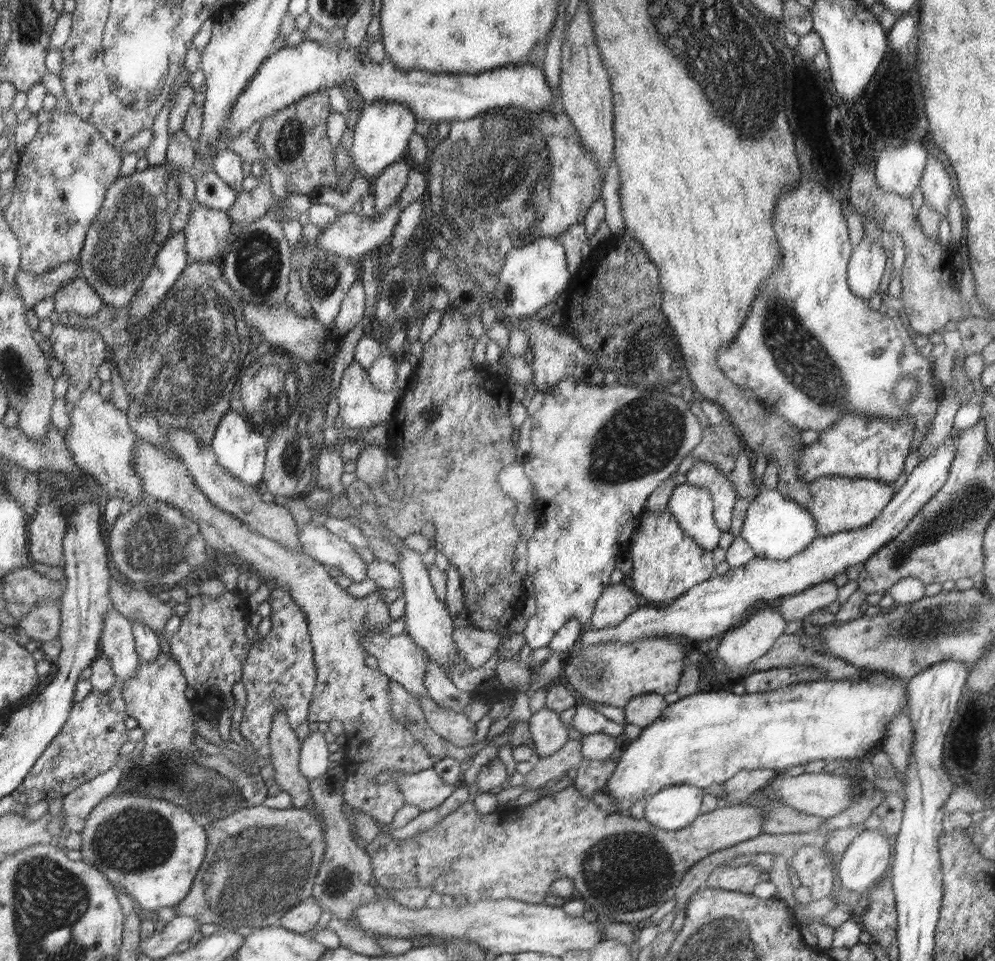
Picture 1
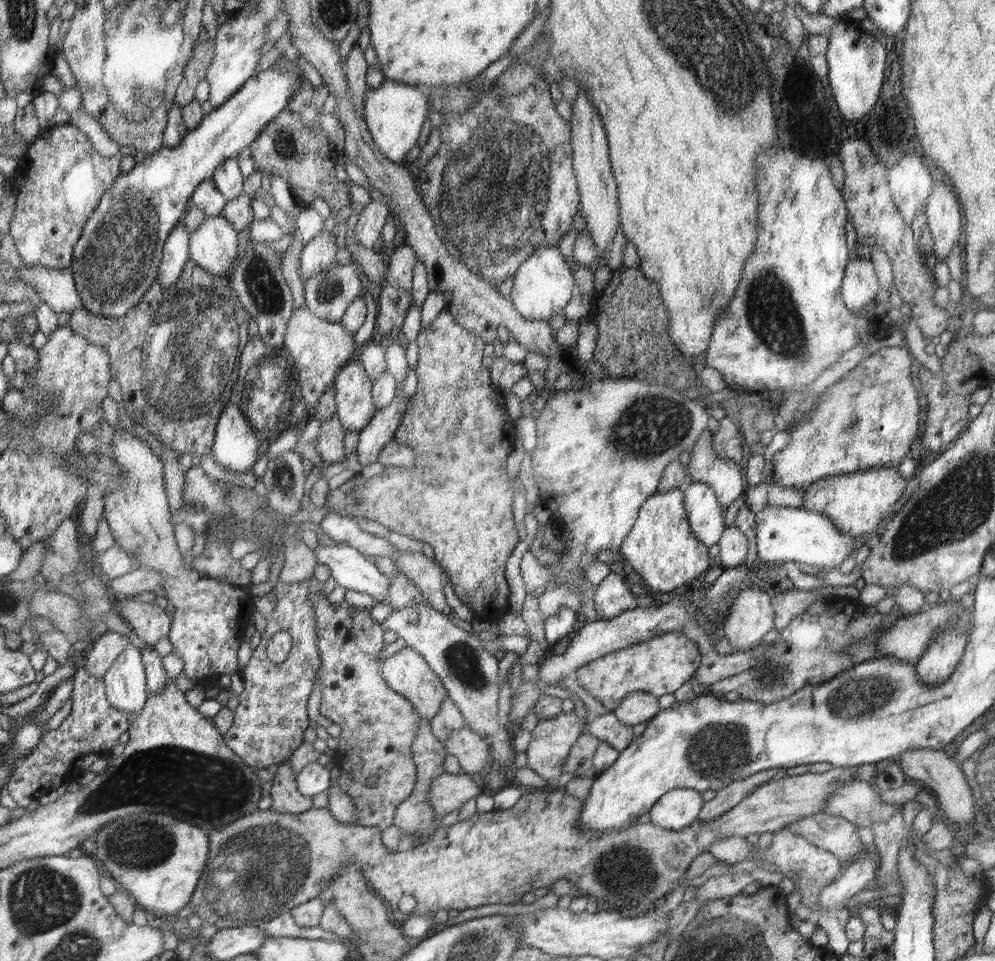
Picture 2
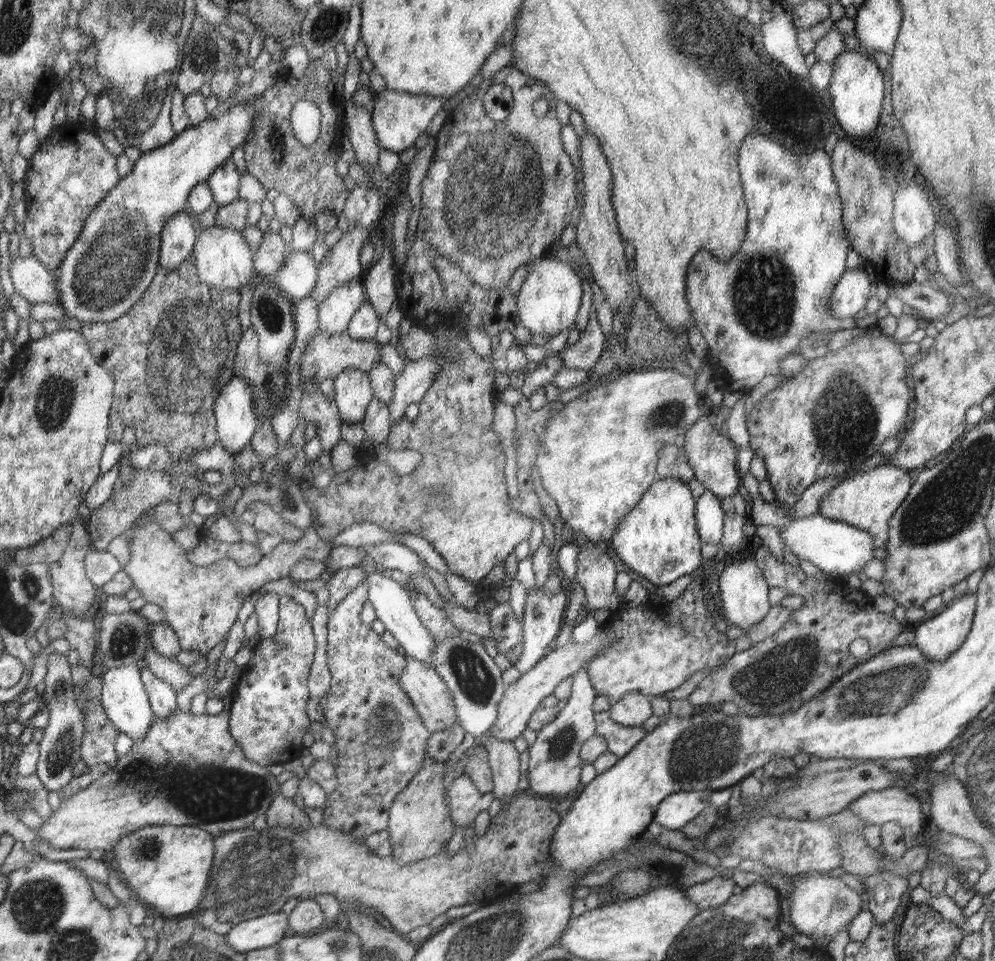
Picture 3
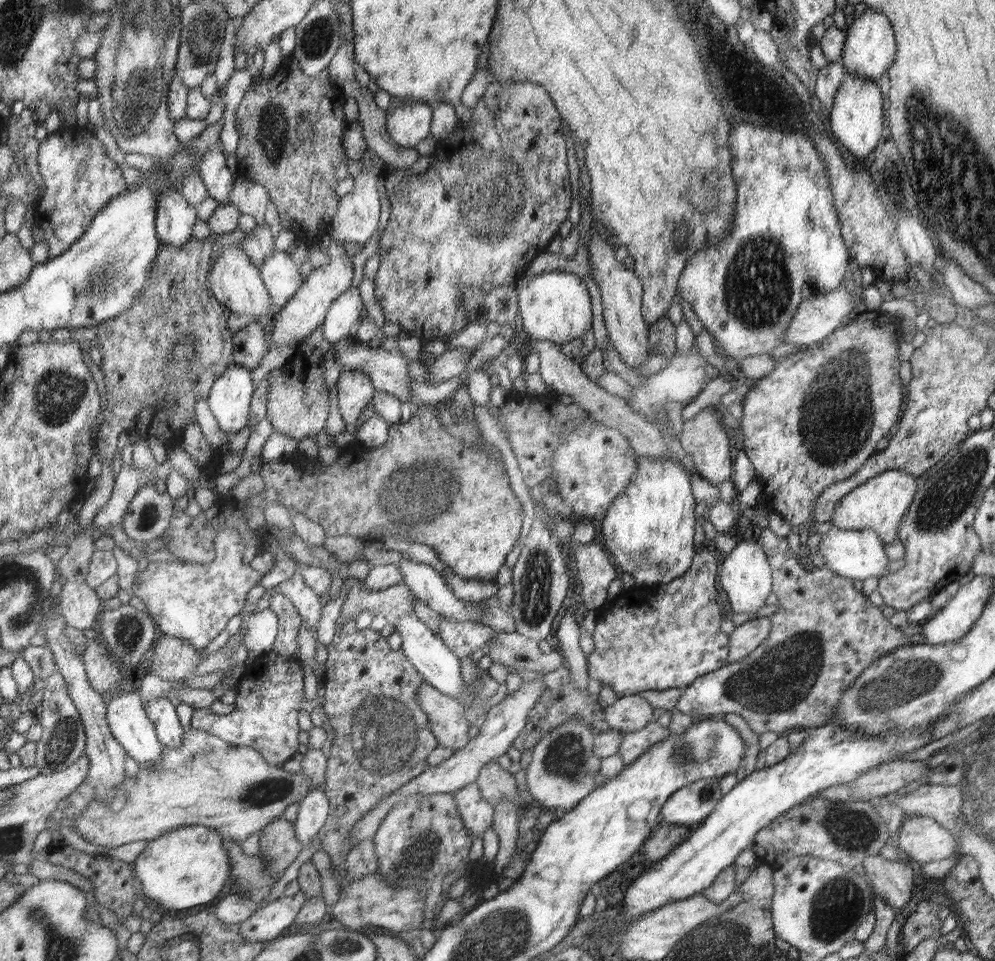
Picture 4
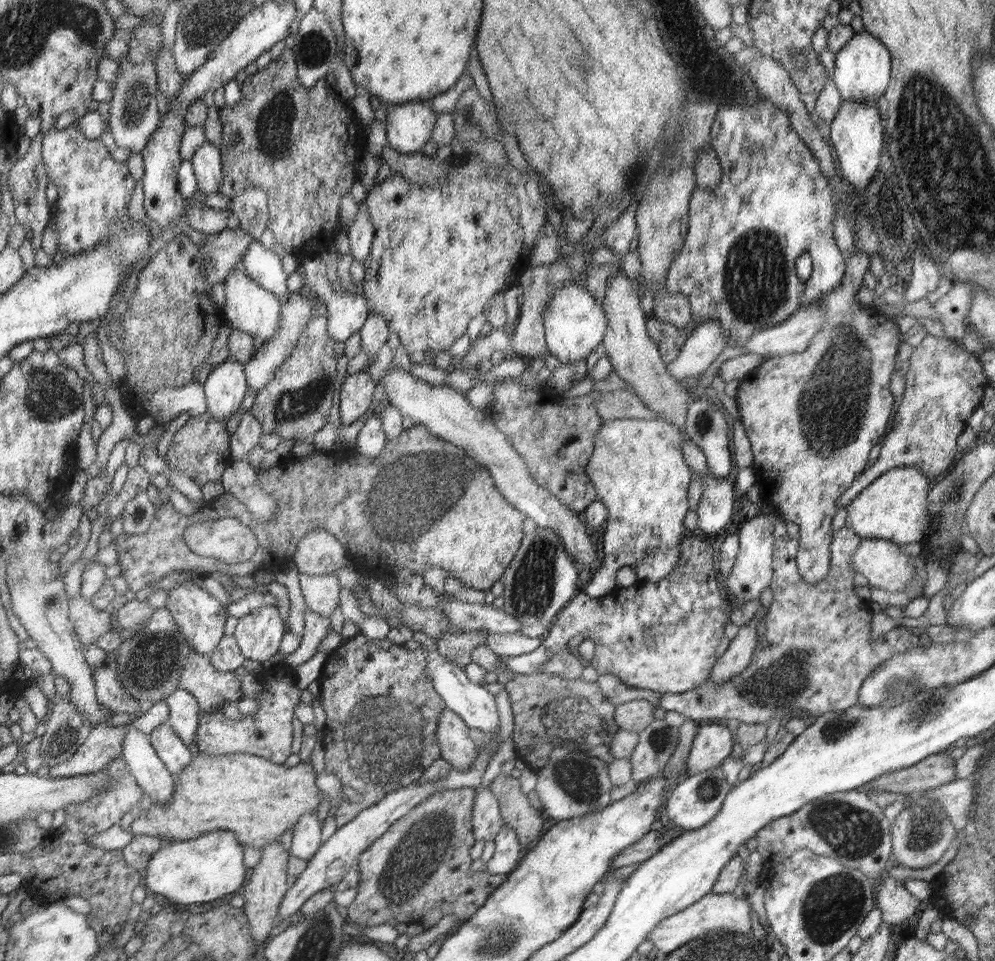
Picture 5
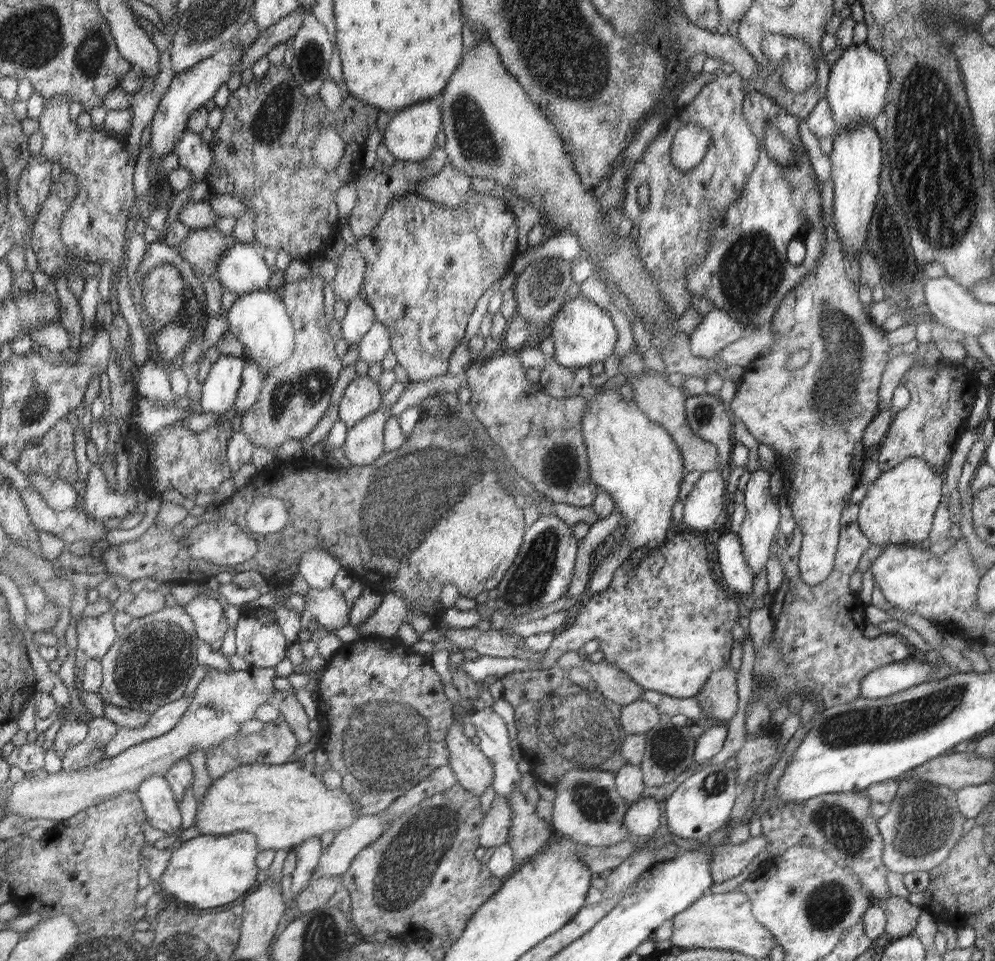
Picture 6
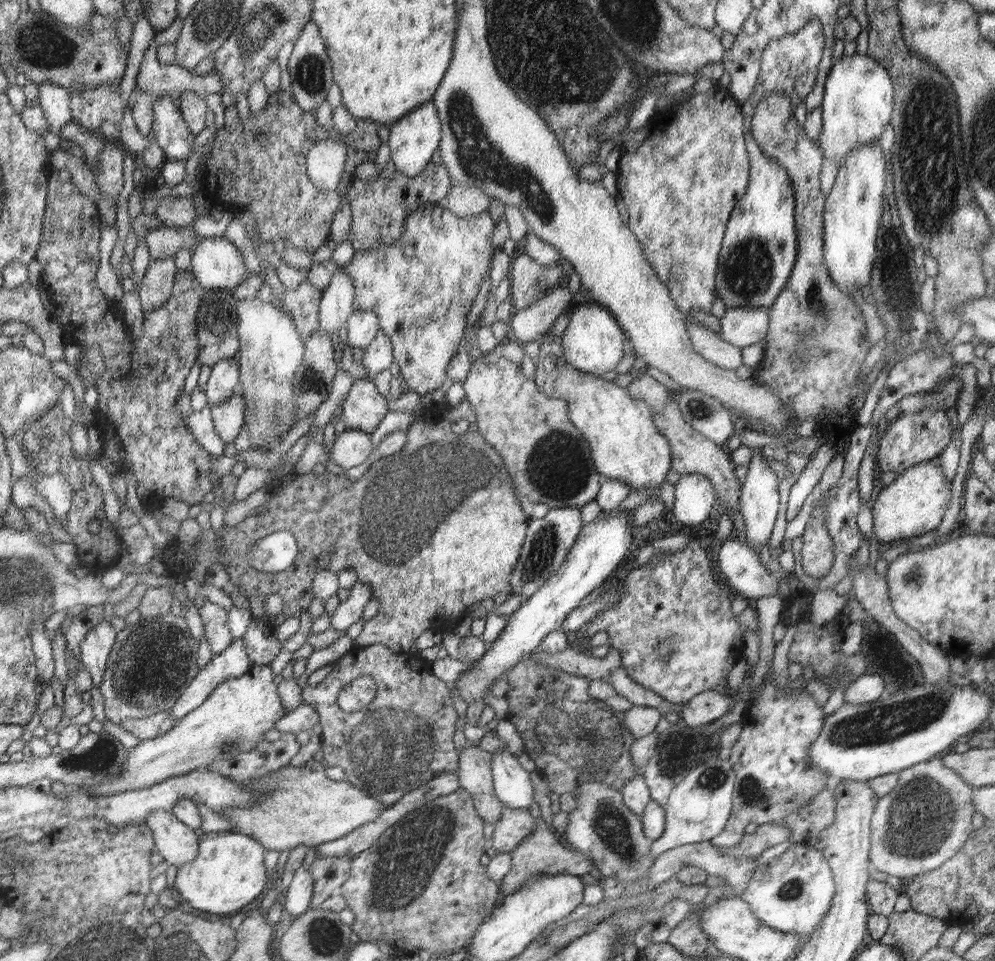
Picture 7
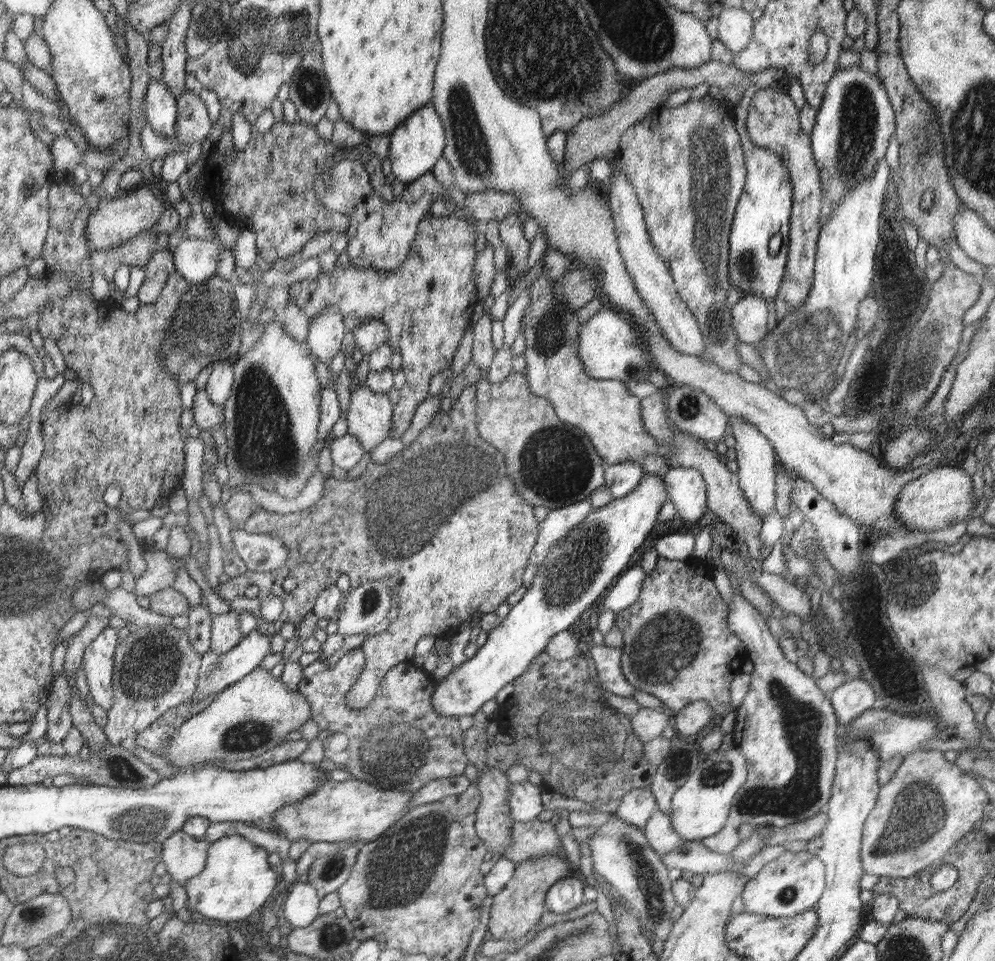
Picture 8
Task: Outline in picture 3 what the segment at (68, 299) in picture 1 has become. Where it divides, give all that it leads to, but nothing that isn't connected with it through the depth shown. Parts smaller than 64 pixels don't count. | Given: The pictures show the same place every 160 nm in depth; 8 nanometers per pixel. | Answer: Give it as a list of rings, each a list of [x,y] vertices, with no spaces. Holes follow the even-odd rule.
[[[34,256],[11,260],[11,277],[16,291],[32,305],[41,302],[59,304],[57,300],[56,270],[48,270]]]

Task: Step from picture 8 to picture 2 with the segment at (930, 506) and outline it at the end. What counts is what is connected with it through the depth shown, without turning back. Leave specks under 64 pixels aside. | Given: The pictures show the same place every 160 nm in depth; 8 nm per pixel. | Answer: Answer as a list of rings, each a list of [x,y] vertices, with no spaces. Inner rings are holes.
[[[874,467],[839,477],[828,477],[805,489],[803,508],[828,517],[834,526],[851,537],[873,534],[883,518],[893,511],[901,500],[909,479],[904,478],[897,467]]]

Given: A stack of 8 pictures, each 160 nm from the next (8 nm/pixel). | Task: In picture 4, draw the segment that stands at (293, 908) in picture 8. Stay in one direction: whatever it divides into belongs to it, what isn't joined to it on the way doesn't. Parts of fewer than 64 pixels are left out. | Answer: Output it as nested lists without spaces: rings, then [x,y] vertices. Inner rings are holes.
[[[314,787],[310,794],[299,801],[298,818],[294,824],[297,841],[305,846],[316,838],[330,812],[331,804],[325,791],[318,791],[317,787]]]

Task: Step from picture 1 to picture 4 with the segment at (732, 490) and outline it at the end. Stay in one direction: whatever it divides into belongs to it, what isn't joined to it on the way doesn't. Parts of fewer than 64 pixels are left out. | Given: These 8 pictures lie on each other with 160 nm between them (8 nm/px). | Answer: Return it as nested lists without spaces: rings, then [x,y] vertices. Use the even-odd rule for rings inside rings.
[[[706,407],[689,421],[686,421],[679,441],[687,454],[692,457],[697,470],[696,474],[704,480],[708,480],[712,486],[719,486],[724,480],[728,480],[732,476],[730,436],[726,434],[724,426],[720,424],[720,418],[714,412],[714,408]]]

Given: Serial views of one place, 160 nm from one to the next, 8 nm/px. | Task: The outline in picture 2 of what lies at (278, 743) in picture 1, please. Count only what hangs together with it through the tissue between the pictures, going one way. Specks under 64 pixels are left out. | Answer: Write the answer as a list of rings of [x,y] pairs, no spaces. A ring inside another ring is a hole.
[[[286,759],[278,765],[270,788],[272,811],[301,814],[313,809],[312,798],[296,790],[296,779],[294,769],[290,767],[290,759]]]

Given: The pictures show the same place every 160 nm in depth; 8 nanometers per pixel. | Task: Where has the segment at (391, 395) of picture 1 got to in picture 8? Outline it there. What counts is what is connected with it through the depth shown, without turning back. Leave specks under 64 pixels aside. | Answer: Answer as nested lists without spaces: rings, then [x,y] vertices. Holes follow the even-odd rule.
[[[359,385],[351,394],[344,412],[347,434],[357,438],[365,452],[371,452],[392,432],[392,406],[384,393],[372,392],[367,386]]]

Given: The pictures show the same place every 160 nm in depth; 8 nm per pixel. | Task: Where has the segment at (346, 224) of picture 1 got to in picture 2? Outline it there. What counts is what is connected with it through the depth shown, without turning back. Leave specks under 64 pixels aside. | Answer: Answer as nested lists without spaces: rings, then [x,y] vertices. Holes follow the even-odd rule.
[[[323,231],[310,243],[304,246],[300,254],[300,273],[302,279],[308,281],[310,277],[326,271],[331,264],[335,263],[337,255],[336,239],[331,232]]]

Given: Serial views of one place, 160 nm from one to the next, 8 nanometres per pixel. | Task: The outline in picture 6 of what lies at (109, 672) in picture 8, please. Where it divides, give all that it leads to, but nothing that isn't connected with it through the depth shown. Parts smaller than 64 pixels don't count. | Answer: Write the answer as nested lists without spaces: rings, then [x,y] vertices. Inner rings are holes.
[[[111,613],[100,616],[82,616],[77,620],[76,663],[83,665],[89,660],[101,660],[119,637],[114,631]]]

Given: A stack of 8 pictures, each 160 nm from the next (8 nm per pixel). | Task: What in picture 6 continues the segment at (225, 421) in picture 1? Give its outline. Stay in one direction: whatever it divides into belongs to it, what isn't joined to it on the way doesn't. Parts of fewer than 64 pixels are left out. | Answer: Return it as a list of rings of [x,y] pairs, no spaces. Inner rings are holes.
[[[220,357],[202,383],[202,397],[197,403],[197,412],[212,412],[217,416],[231,410],[244,379],[244,365],[243,357]]]

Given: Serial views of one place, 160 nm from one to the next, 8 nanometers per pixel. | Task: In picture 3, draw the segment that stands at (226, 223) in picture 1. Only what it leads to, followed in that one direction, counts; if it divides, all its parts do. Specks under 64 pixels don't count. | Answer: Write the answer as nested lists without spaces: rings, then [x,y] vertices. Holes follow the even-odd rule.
[[[210,227],[198,233],[196,245],[193,247],[192,257],[197,262],[197,271],[201,282],[218,290],[239,290],[242,286],[252,284],[254,266],[252,264],[252,250],[242,238],[238,230],[229,227]]]

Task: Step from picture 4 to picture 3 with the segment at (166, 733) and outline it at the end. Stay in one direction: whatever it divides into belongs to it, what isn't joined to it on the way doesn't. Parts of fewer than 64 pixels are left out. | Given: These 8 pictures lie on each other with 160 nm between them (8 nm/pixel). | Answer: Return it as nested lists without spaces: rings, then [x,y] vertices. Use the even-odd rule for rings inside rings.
[[[145,662],[142,663],[141,667],[141,680],[145,684],[146,691],[149,692],[149,700],[156,718],[170,717],[177,708],[177,694],[172,686],[154,677]]]

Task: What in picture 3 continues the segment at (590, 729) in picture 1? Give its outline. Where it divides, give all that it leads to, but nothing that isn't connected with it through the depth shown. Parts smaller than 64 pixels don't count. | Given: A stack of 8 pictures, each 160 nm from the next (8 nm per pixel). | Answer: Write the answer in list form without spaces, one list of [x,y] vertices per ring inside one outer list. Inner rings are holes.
[[[598,712],[596,716],[596,734],[606,740],[607,748],[616,757],[623,758],[642,741],[648,729],[622,726],[610,717],[610,712]]]

